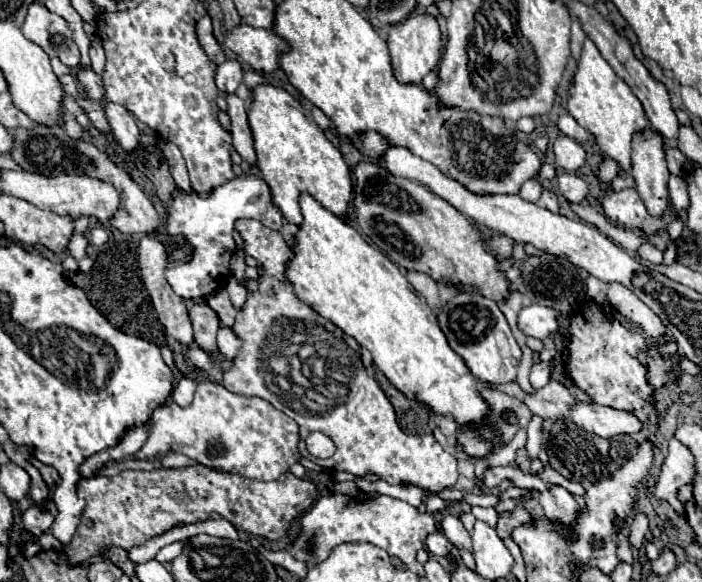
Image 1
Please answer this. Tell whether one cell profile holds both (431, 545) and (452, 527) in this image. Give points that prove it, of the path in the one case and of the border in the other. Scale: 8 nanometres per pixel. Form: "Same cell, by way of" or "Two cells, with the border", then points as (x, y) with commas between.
Two cells, with the border (439, 529), (446, 535), (446, 538), (448, 538), (448, 540), (450, 540), (450, 542), (452, 542), (452, 544), (455, 546), (456, 552)

